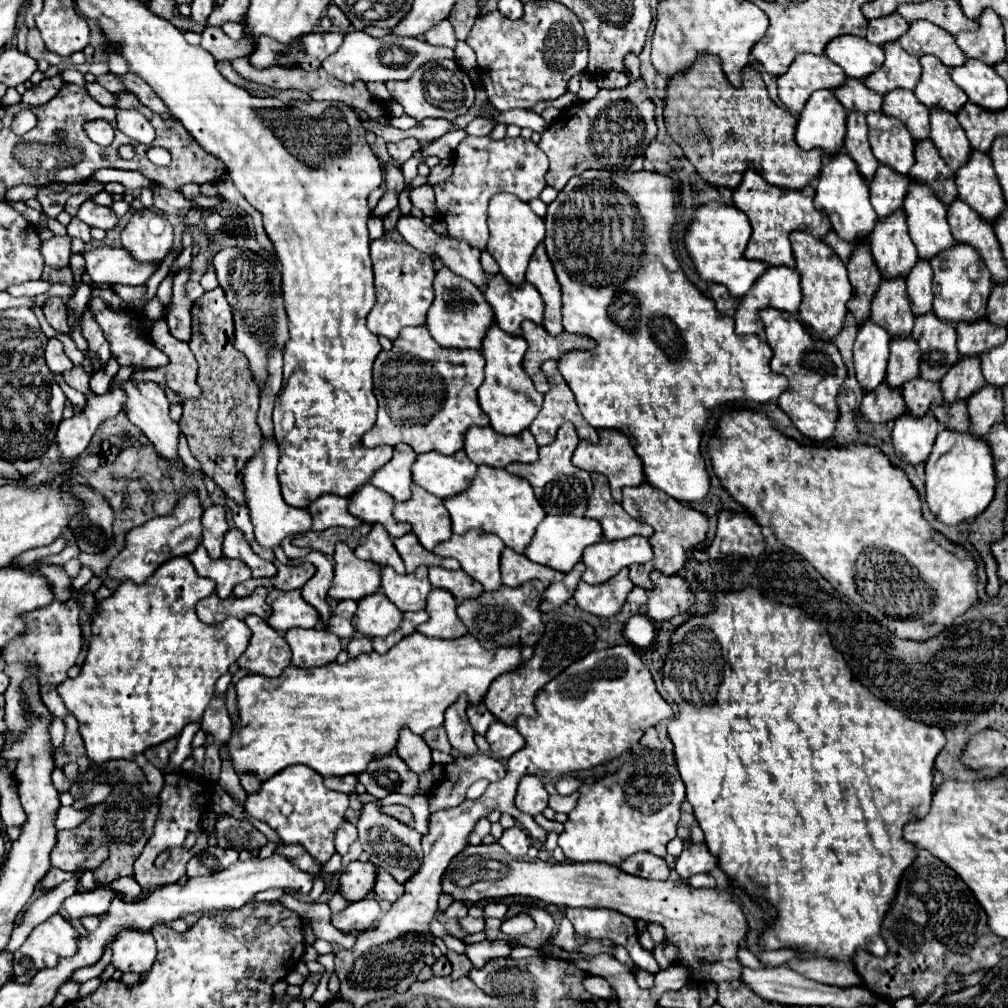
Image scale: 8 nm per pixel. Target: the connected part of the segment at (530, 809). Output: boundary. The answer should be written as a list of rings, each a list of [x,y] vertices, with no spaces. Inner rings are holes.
[[[524,776],[516,794],[516,808],[520,812],[536,816],[536,814],[542,814],[544,808],[548,808],[548,798],[550,794],[546,792],[544,782],[540,778]]]

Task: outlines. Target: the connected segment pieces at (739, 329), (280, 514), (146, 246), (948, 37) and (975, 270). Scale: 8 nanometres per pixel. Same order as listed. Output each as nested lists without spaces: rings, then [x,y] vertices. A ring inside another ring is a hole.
[[[772,266],[768,268],[758,280],[756,284],[752,286],[752,290],[740,300],[740,306],[736,310],[736,334],[762,334],[764,332],[764,324],[758,316],[758,312],[762,308],[778,308],[778,310],[784,310],[784,312],[790,312],[790,314],[796,314],[798,308],[800,308],[800,302],[802,302],[802,294],[800,294],[800,274],[792,268],[786,268],[786,266]]]
[[[264,440],[260,452],[244,468],[244,492],[246,492],[246,500],[248,500],[250,518],[254,524],[254,536],[256,536],[256,542],[268,550],[272,550],[274,536],[284,540],[286,536],[304,534],[312,528],[312,516],[308,516],[308,510],[288,506],[282,500],[280,484],[278,484],[278,476],[276,476],[278,458],[280,458],[280,454],[278,454],[276,440]]]
[[[140,198],[132,202],[134,214],[122,230],[122,246],[140,262],[162,262],[172,250],[172,224],[164,214],[144,208]]]
[[[926,20],[912,22],[908,32],[900,36],[898,42],[906,52],[918,58],[924,54],[934,54],[946,66],[960,66],[966,62],[964,52],[960,52],[960,46],[956,44],[956,38],[950,32],[944,32],[944,28]]]
[[[954,244],[952,248],[944,250],[940,256],[934,256],[930,260],[930,266],[934,270],[934,312],[940,320],[948,322],[972,322],[982,316],[986,316],[986,300],[992,288],[992,282],[988,280],[988,268],[984,268],[984,260],[968,248],[968,244]],[[948,258],[948,268],[940,268],[940,260]]]

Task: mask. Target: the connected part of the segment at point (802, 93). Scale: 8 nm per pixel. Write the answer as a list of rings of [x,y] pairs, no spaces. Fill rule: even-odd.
[[[806,52],[806,54],[796,56],[796,60],[790,64],[790,68],[788,68],[788,72],[784,76],[778,76],[778,96],[780,96],[782,104],[790,110],[790,114],[798,116],[800,114],[800,108],[806,104],[808,96],[814,90],[820,90],[820,88],[832,90],[832,88],[840,86],[844,80],[846,80],[844,70],[838,68],[836,64],[832,64],[824,54],[814,56],[814,54]]]

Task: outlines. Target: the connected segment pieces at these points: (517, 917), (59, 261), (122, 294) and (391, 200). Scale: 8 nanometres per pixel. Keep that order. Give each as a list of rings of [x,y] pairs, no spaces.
[[[518,912],[518,914],[514,914],[502,922],[502,932],[510,938],[518,938],[522,934],[528,934],[534,928],[536,928],[536,922],[528,912]]]
[[[52,236],[50,240],[42,242],[42,256],[44,262],[52,268],[62,268],[68,266],[68,258],[70,258],[70,244],[72,238],[66,236]]]
[[[116,284],[113,286],[114,292],[126,303],[134,300],[142,299],[146,293],[146,286],[127,286],[122,284]]]
[[[386,192],[378,206],[372,210],[372,218],[384,218],[390,210],[394,210],[398,206],[398,192]]]

